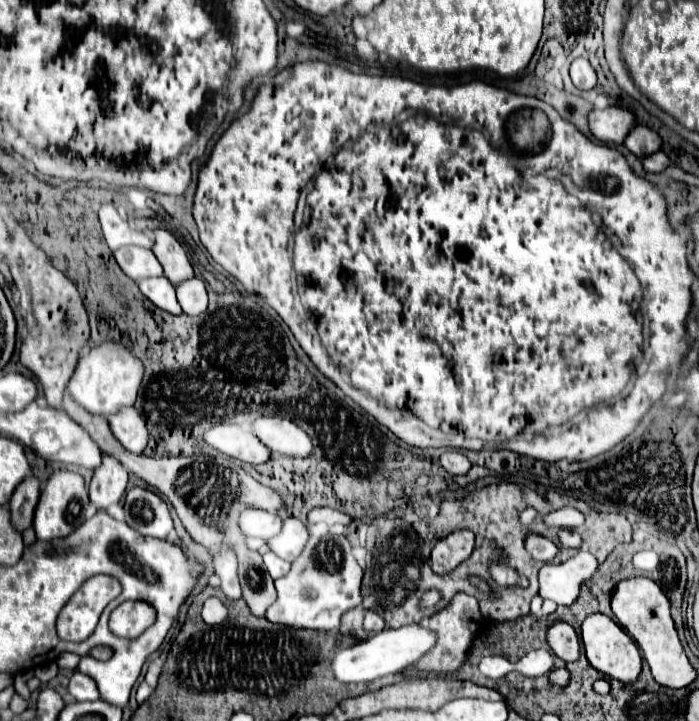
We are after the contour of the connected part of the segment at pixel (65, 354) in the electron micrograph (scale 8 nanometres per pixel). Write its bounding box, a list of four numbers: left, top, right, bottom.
[8,225,90,407]

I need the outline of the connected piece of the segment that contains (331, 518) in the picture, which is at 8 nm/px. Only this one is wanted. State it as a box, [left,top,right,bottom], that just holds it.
[308,507,352,525]

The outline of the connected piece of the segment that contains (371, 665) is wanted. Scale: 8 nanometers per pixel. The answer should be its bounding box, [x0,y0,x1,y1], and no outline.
[332,625,436,683]

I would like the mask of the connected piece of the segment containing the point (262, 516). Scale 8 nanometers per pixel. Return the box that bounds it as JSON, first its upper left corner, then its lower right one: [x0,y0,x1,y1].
[238,509,280,539]

